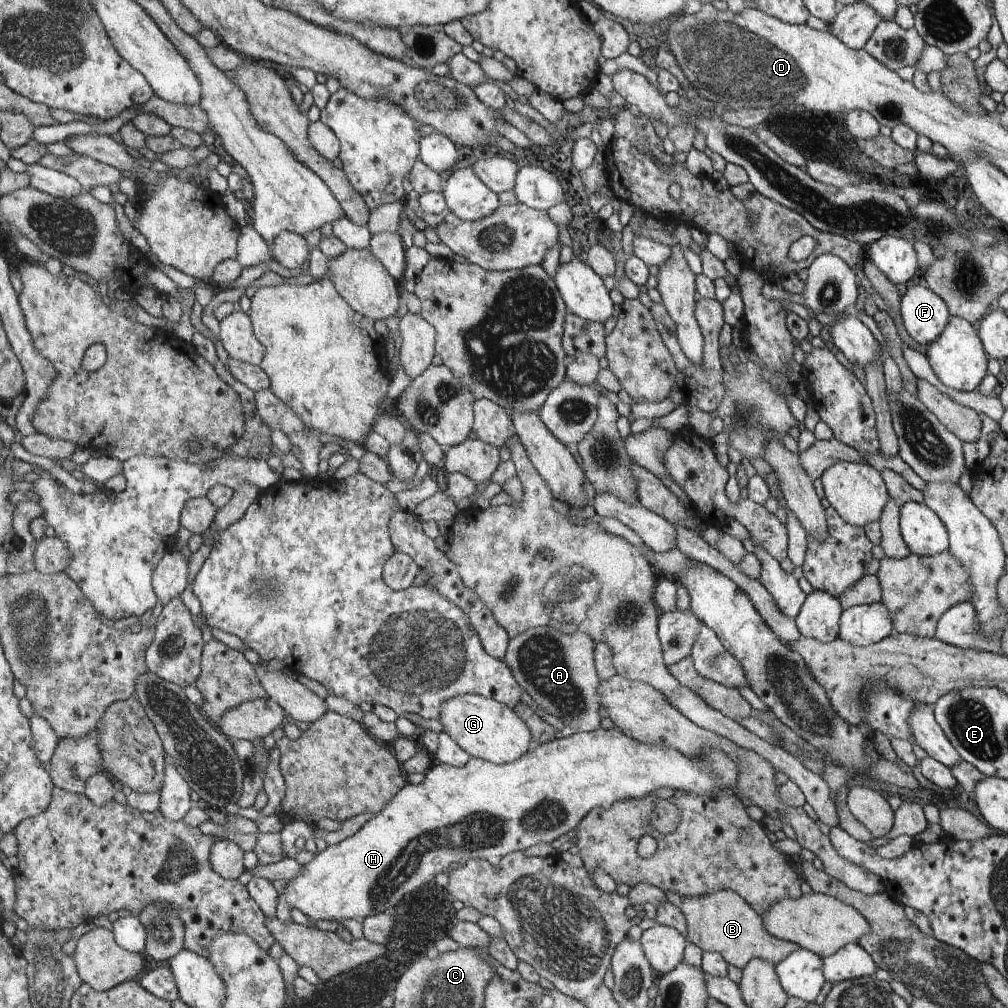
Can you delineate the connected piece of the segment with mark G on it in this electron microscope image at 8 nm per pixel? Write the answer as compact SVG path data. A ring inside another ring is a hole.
M463 694L442 704L440 718L443 731L471 757L502 764L520 758L532 748L532 731L517 712L496 699Z

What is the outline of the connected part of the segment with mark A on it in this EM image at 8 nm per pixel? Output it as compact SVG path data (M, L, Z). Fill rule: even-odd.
M539 626L509 640L505 663L513 671L522 690L543 710L562 718L565 726L578 731L600 728L600 676L596 669L596 643L588 633L563 632L559 628Z

